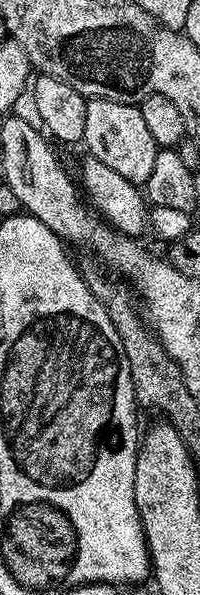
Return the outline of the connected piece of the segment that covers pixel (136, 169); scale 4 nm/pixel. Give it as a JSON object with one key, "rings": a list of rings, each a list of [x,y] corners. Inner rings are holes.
{"rings":[[[88,99],[82,143],[87,144],[86,151],[97,158],[97,162],[105,162],[105,166],[117,170],[117,174],[140,186],[146,185],[149,173],[153,171],[153,158],[157,158],[159,153],[153,134],[149,134],[145,126],[145,118],[141,118],[139,107],[112,100]]]}

